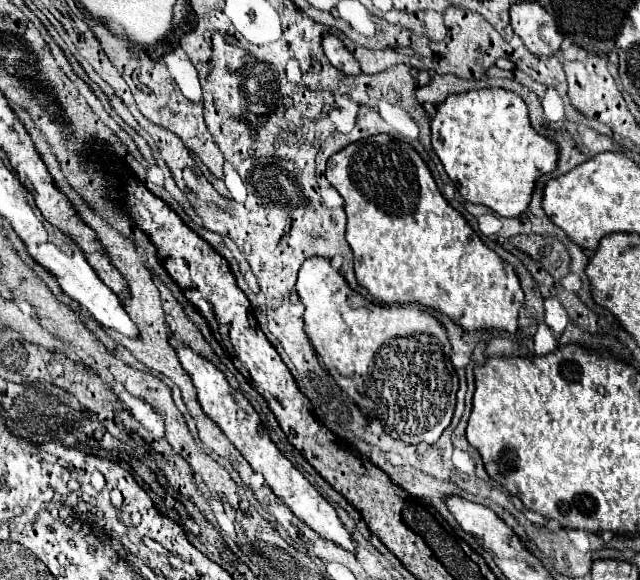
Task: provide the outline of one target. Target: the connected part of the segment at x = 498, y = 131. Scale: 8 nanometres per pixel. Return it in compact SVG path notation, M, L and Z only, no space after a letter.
M479 89L447 97L443 105L437 107L431 119L431 143L439 155L447 175L459 187L459 193L471 201L493 209L501 217L517 217L527 211L535 181L557 169L559 145L543 135L539 135L529 123L527 105L517 93L503 89Z

